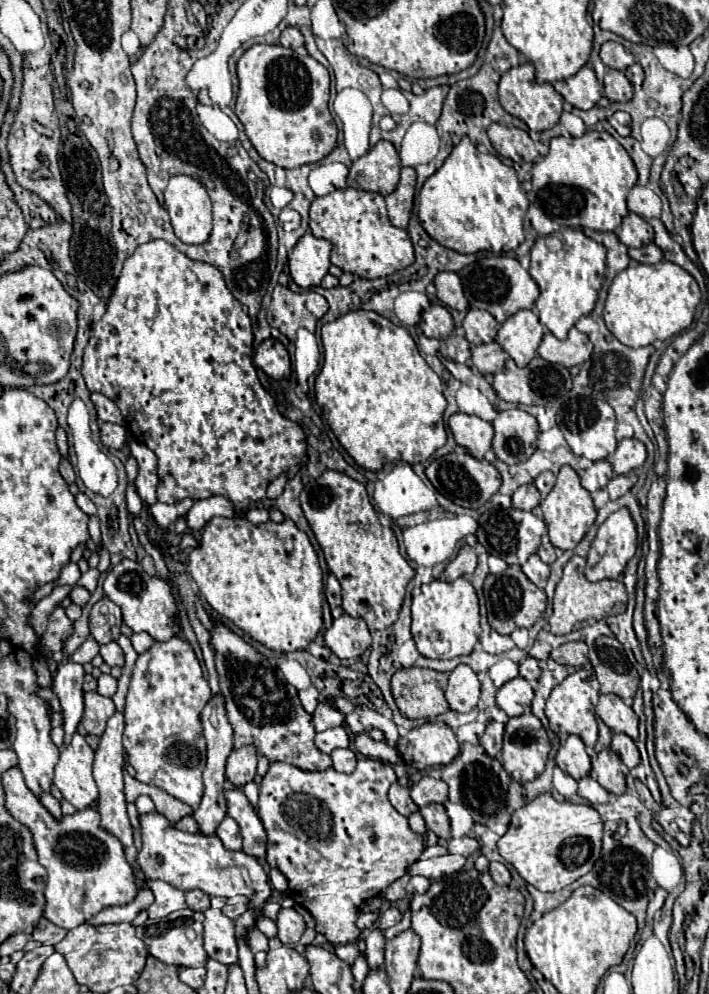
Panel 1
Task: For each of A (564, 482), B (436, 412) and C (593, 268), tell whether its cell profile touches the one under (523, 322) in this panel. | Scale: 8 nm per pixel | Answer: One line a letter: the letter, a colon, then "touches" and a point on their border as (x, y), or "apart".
A: apart
B: apart
C: touches (538, 319)

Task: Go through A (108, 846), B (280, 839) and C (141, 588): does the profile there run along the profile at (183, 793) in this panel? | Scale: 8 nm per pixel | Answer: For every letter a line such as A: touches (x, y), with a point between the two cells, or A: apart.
A: apart
B: apart
C: touches (168, 639)

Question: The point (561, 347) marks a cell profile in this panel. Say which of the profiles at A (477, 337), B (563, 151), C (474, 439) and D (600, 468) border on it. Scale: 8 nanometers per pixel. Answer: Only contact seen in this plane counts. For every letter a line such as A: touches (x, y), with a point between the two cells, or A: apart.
A: apart
B: apart
C: apart
D: apart

